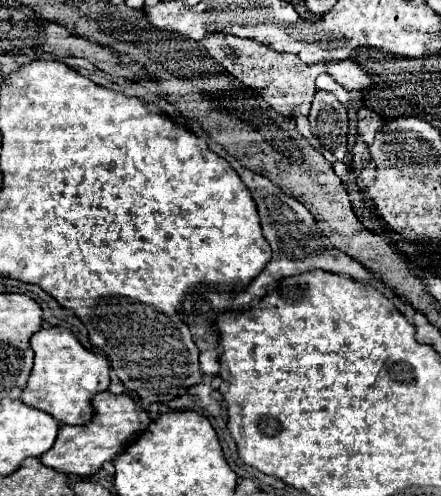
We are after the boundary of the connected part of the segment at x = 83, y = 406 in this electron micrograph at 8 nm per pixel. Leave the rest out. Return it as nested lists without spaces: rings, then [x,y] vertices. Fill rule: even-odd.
[[[50,326],[36,332],[30,340],[34,368],[20,400],[36,410],[44,410],[60,424],[84,424],[92,418],[90,396],[110,386],[110,366],[102,354],[86,350],[76,336],[62,326]]]

